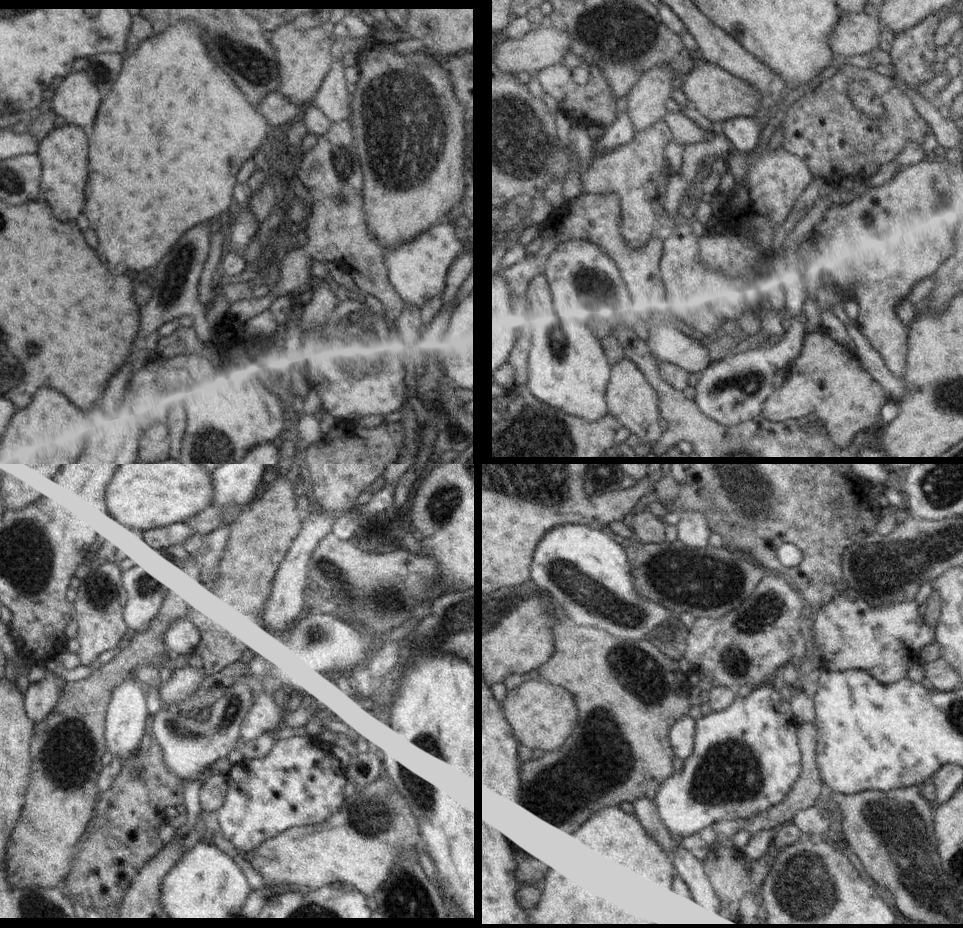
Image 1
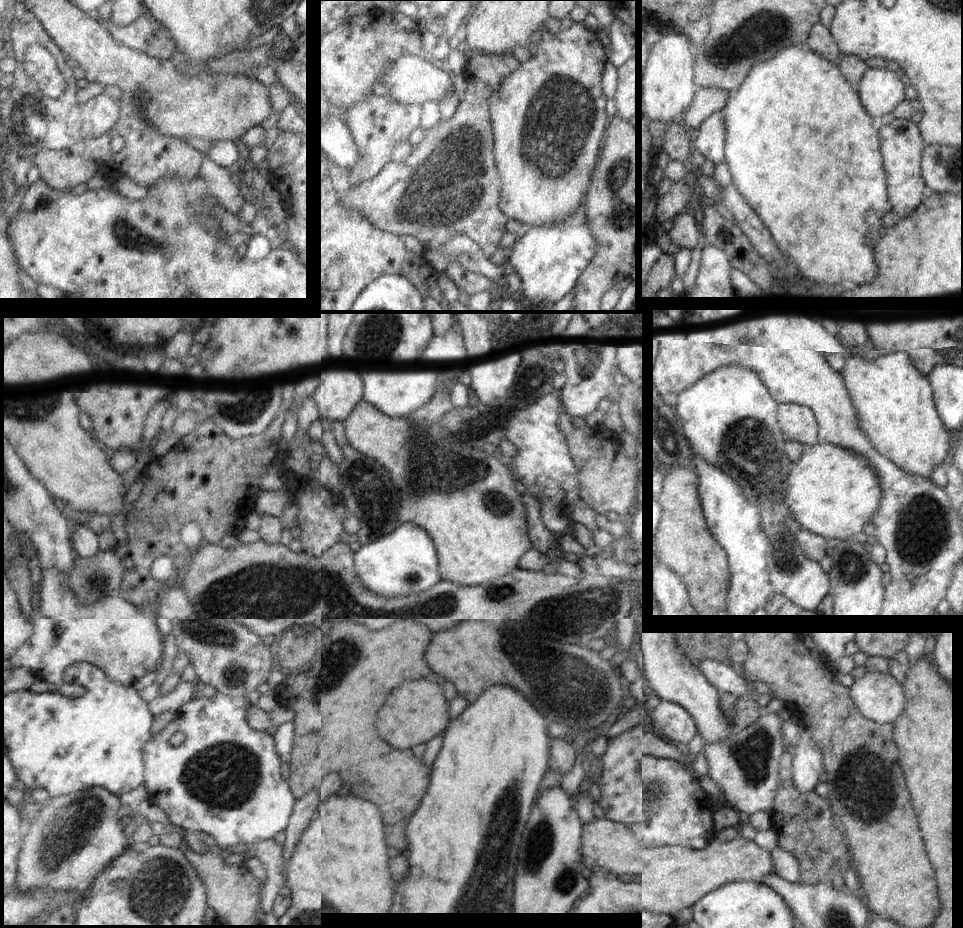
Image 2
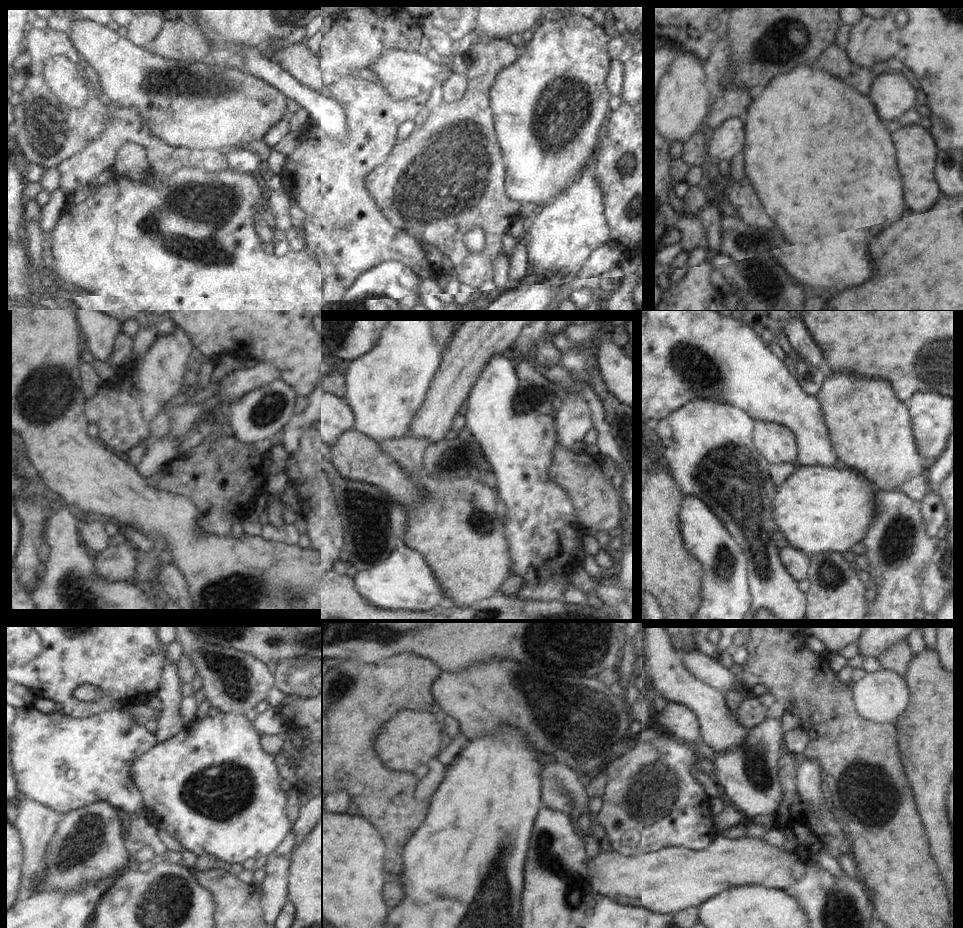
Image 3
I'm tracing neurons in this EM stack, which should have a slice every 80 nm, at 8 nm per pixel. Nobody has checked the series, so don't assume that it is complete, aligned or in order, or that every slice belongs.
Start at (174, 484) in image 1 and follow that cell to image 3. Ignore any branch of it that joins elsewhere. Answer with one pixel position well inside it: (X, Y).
(822, 510)

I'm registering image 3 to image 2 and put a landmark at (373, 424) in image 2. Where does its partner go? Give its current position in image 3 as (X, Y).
(365, 454)

